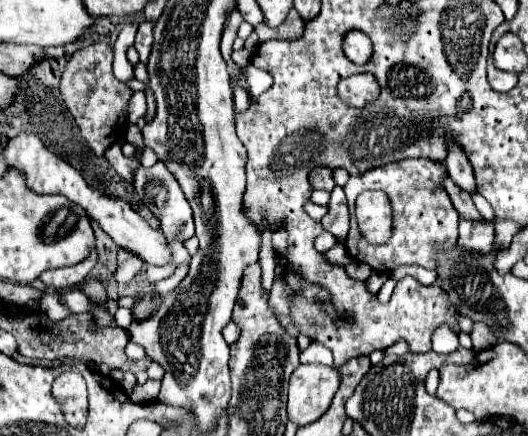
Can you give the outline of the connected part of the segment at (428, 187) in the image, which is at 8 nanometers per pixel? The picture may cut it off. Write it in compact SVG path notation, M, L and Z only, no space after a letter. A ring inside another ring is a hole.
M399 160L387 166L365 170L359 176L351 176L345 184L345 194L349 202L350 230L345 246L351 258L361 260L369 264L373 270L387 272L397 266L423 266L423 268L435 268L437 262L433 258L433 244L443 244L445 248L451 248L457 242L457 220L459 214L455 214L455 208L451 206L451 200L447 198L447 192L441 184L445 176L445 166L433 160ZM365 190L383 190L395 204L395 230L393 238L387 244L369 246L361 236L355 216L355 201L357 196Z

